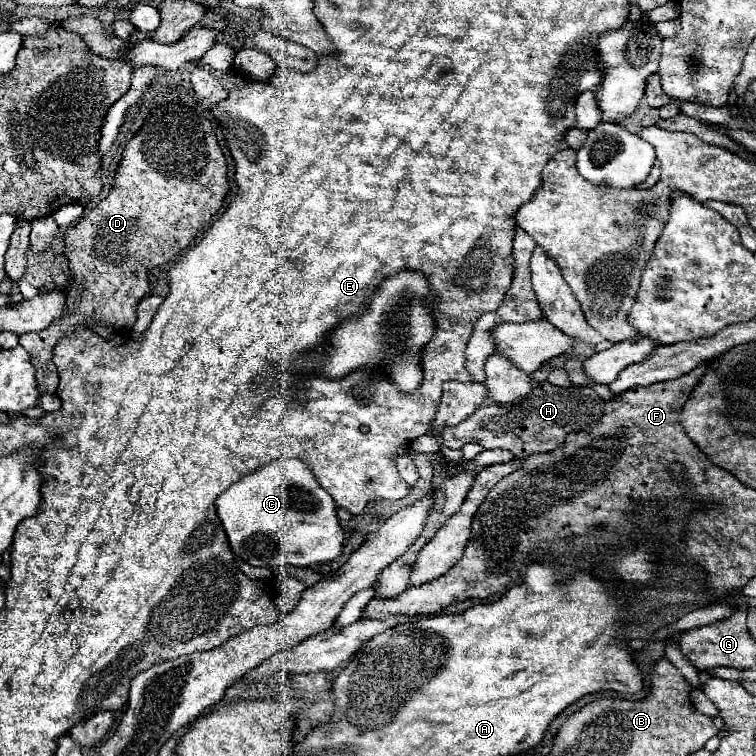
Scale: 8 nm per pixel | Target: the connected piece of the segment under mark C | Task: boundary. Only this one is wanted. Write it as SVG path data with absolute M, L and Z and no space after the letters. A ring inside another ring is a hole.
M279 458L247 474L215 500L215 508L233 554L251 566L311 566L317 562L331 562L341 554L343 530L335 512L335 502L331 494L319 486L311 468L301 460Z

